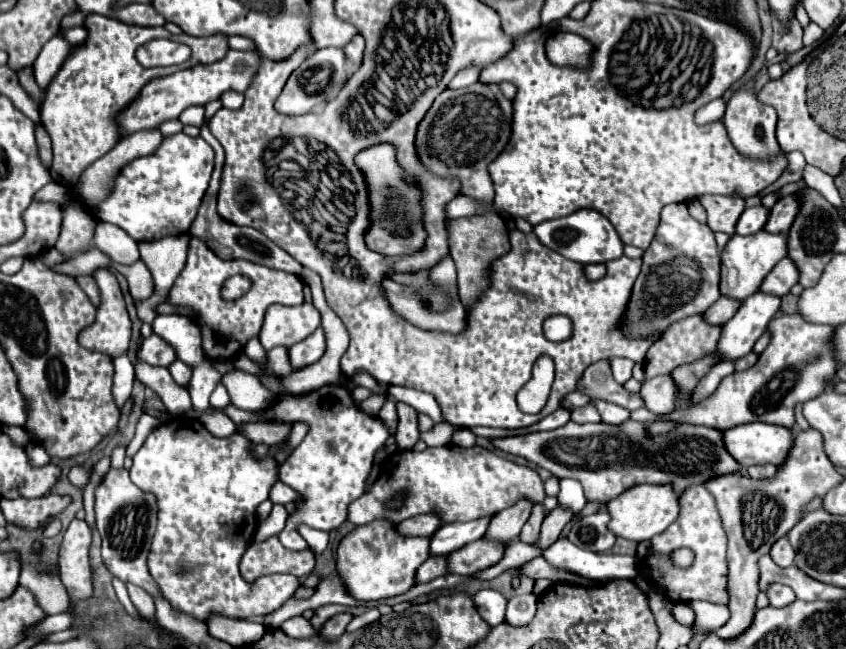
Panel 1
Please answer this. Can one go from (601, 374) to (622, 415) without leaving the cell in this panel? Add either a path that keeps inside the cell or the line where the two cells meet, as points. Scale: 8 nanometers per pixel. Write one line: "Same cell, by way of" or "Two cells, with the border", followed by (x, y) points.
Two cells, with the border (593, 401), (596, 398), (602, 399), (614, 403), (615, 405), (620, 405), (621, 407), (628, 409), (630, 412)

